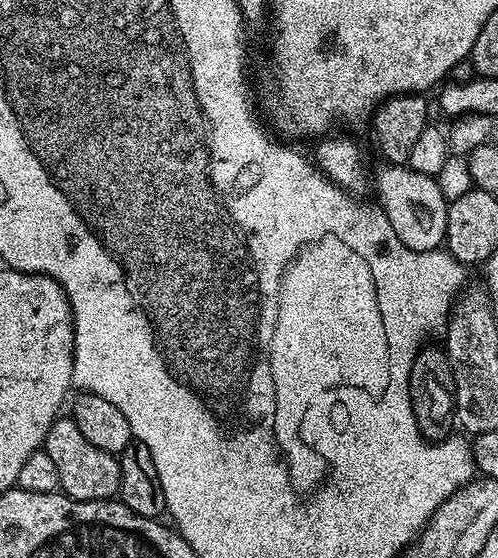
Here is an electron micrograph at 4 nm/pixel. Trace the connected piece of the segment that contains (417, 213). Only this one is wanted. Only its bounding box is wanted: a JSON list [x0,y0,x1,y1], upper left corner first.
[372,165,448,251]

